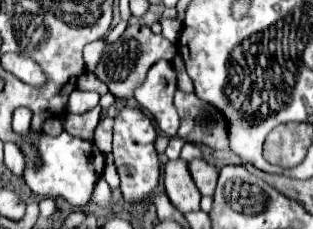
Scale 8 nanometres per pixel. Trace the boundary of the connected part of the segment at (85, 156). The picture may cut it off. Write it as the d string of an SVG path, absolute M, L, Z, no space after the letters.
M62 133L58 137L48 137L44 135L42 139L34 139L34 143L40 149L42 155L42 165L34 167L32 163L32 151L26 153L26 171L24 171L24 181L26 185L42 197L64 197L70 205L74 207L86 207L86 203L92 197L94 185L100 179L104 171L104 155L98 151L98 147L90 141L72 137L68 133Z

